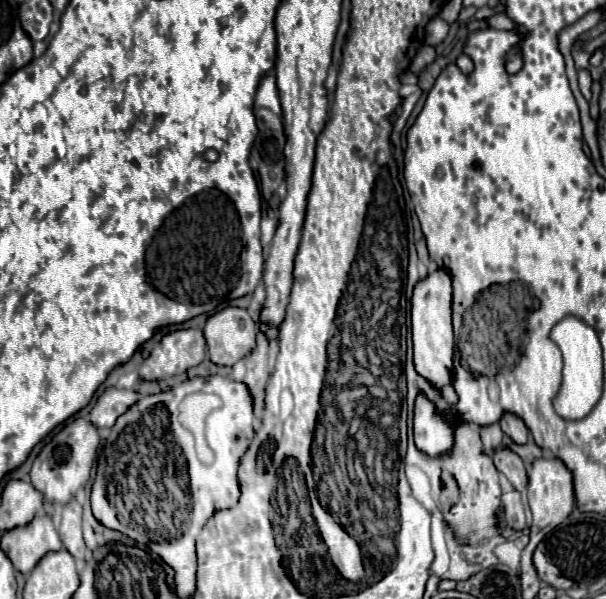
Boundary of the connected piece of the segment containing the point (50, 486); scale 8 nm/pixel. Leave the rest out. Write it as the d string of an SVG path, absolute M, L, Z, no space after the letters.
M74 419L72 423L64 425L62 431L52 435L52 439L40 449L36 455L32 469L30 469L30 481L32 485L50 501L66 505L80 487L90 477L90 469L96 457L96 447L100 443L98 429L92 427L88 419Z

